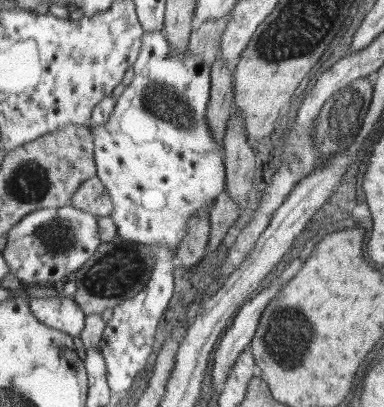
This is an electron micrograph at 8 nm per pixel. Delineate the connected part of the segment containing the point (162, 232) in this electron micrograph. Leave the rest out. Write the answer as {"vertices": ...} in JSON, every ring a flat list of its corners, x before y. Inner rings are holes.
{"vertices":[[145,32,142,50,134,65,134,80,118,97,114,114,106,124,92,127,98,176,111,193,115,209,110,217,123,241,145,245,167,244,173,252,187,234,191,216,197,216,216,202,226,189,227,165,224,146,219,146,207,123,207,108,211,102,212,67,205,57,175,53,165,32]]}

